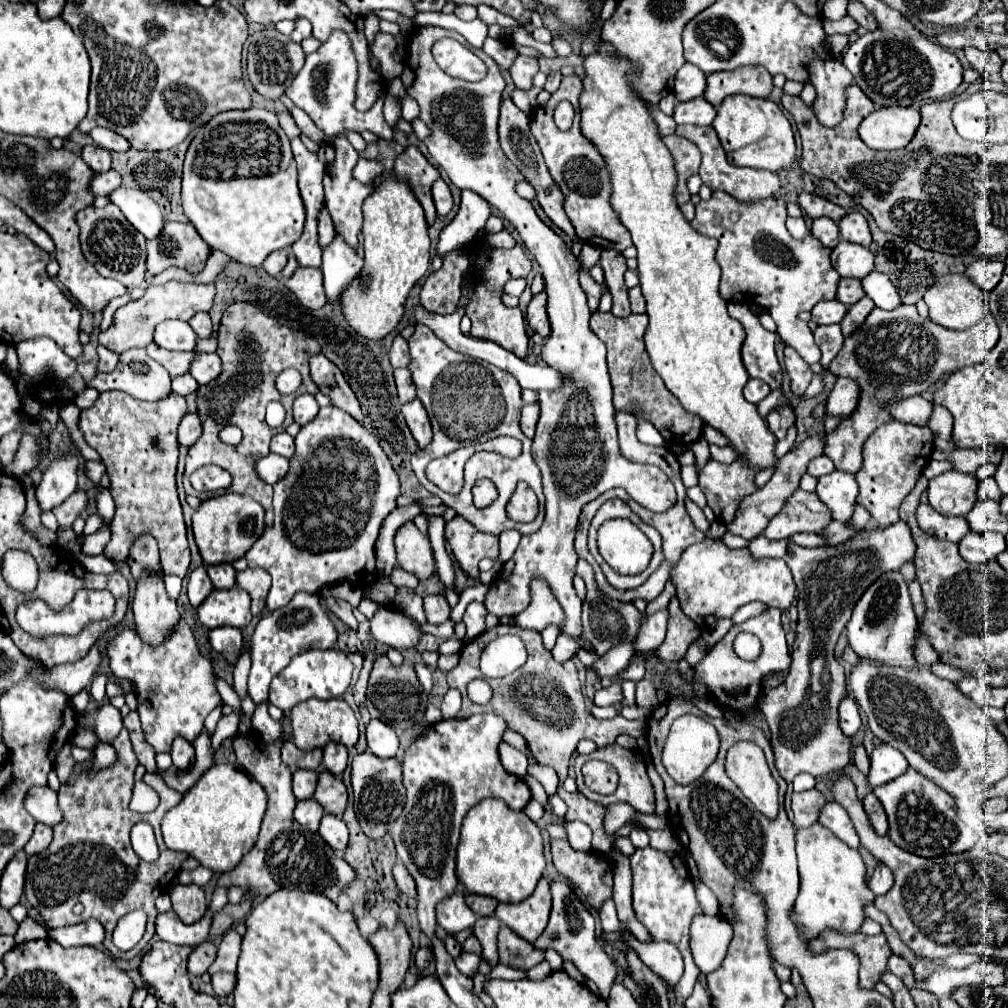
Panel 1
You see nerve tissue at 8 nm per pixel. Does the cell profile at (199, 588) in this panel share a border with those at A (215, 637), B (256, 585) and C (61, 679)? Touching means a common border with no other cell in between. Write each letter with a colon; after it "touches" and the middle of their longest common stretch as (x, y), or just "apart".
A: apart
B: apart
C: apart

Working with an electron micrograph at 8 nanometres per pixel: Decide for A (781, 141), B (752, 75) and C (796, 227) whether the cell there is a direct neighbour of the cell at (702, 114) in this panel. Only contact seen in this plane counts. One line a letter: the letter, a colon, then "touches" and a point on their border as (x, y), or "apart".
A: touches (714, 116)
B: touches (709, 103)
C: apart

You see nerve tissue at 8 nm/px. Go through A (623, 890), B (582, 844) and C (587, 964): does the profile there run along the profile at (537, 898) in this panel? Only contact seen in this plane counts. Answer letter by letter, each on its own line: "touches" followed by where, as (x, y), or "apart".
A: apart
B: apart
C: touches (549, 913)

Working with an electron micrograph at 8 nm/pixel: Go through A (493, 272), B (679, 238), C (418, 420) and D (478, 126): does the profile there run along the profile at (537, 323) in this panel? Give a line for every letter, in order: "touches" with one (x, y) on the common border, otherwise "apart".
A: touches (527, 323)
B: apart
C: apart
D: touches (547, 314)

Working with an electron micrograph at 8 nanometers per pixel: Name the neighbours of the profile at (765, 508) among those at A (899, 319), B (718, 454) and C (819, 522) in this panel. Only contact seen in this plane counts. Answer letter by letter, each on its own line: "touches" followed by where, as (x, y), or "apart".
A: touches (823, 443)
B: apart
C: touches (780, 510)

